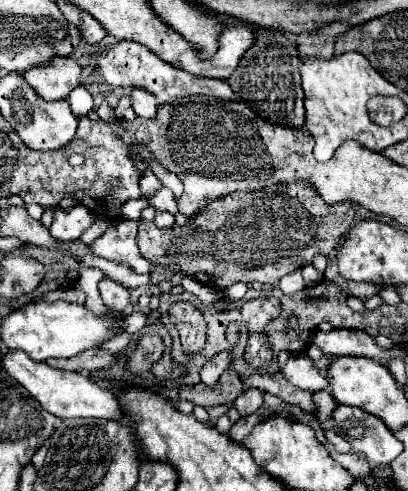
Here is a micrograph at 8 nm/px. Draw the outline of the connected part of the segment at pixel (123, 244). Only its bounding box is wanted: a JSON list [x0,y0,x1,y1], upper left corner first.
[92,220,154,272]

